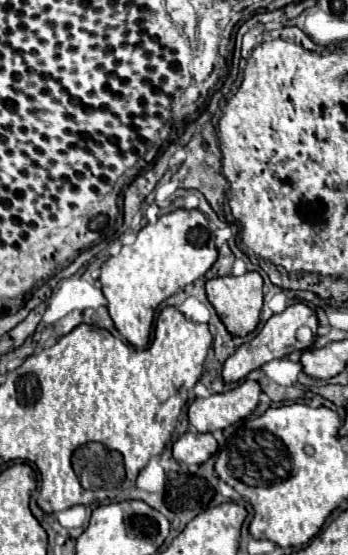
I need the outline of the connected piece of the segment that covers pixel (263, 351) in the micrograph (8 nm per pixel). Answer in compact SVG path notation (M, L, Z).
M295 303L295 305L287 307L283 313L273 315L273 317L263 325L263 329L257 333L255 339L251 339L249 343L243 343L243 345L225 361L223 371L221 371L223 381L225 381L225 383L241 381L241 379L247 377L247 373L251 373L253 369L263 367L265 363L269 363L269 361L273 361L273 359L281 359L281 357L293 353L293 351L295 351L295 345L297 345L297 341L295 341L295 331L297 331L301 325L313 325L313 331L317 331L317 327L319 327L315 311L309 309L309 307L303 305L303 303Z

